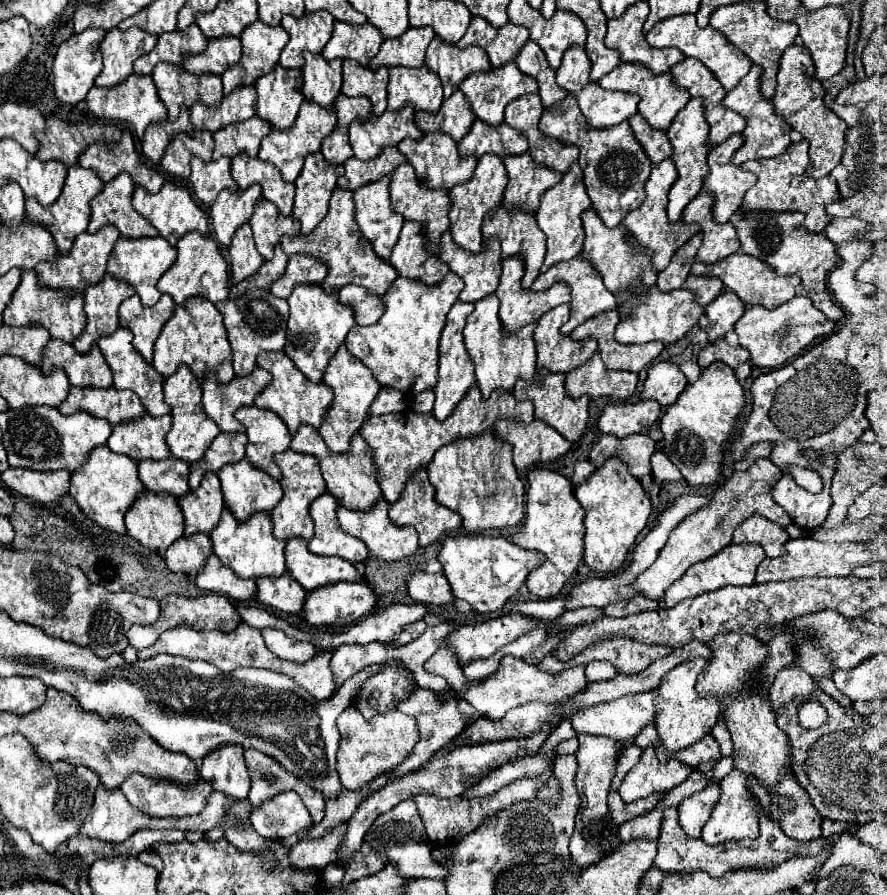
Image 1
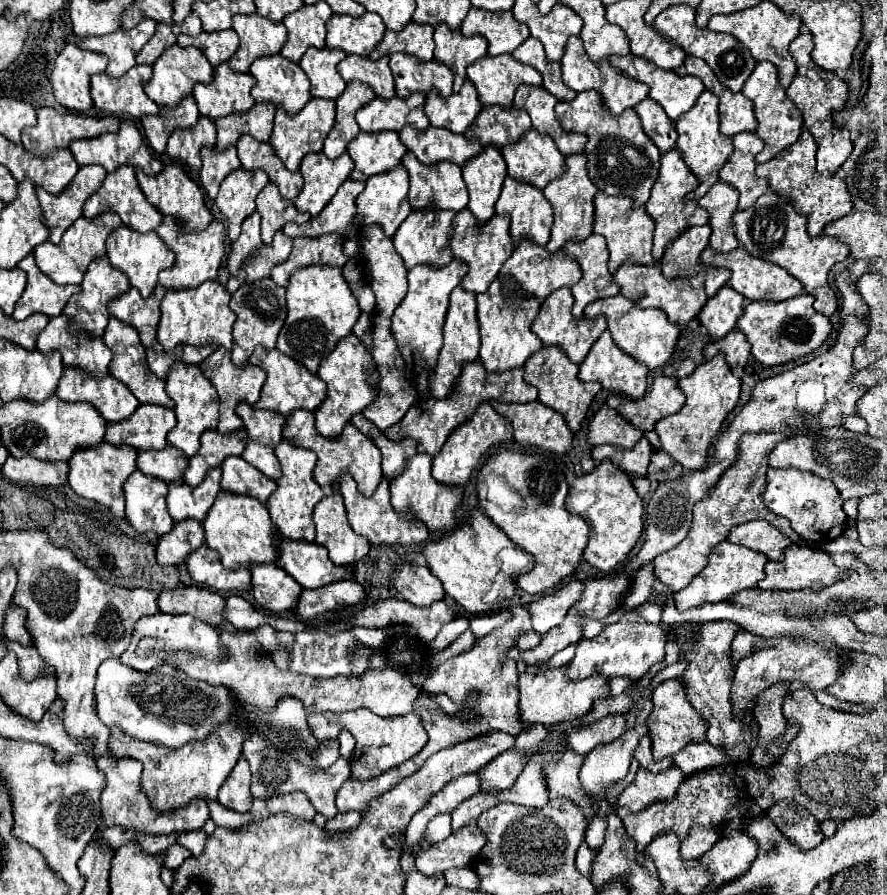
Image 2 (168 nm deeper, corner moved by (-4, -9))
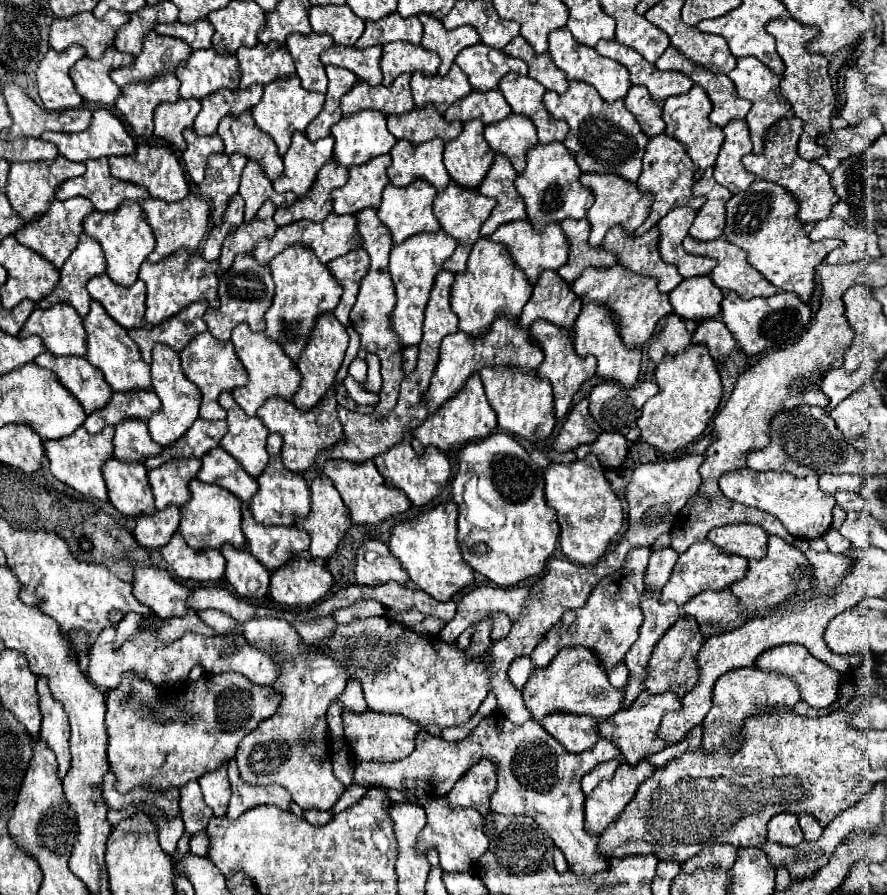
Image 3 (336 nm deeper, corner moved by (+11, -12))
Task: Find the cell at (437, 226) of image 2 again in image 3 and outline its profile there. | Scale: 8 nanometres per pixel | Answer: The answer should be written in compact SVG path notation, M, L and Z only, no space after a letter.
M414 180L412 184L408 184L408 188L396 188L394 184L388 184L384 188L378 216L392 232L394 244L402 244L406 238L420 234L420 232L438 232L440 230L440 222L436 220L436 216L432 212L434 198L436 198L436 188L432 188L432 184L428 184L426 180Z

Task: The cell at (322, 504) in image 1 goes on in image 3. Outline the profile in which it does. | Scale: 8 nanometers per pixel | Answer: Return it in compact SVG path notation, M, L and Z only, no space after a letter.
M316 476L312 482L310 482L310 494L312 494L312 506L310 506L310 514L304 518L304 520L296 520L296 526L298 528L304 528L308 534L310 534L310 556L312 558L328 558L332 556L338 546L340 546L340 540L344 536L344 532L348 530L350 526L350 520L348 520L348 510L344 508L344 502L340 500L340 494L336 492L332 480L328 480L328 476Z

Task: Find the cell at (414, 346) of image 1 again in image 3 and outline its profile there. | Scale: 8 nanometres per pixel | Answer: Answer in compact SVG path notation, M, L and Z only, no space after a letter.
M440 230L436 236L432 236L432 232L420 234L420 236L410 236L408 240L404 240L404 244L394 246L392 256L390 256L390 274L392 274L394 286L396 286L398 302L392 312L392 324L394 324L394 330L400 336L400 342L404 348L412 346L412 344L420 344L424 308L428 304L434 278L436 278L438 270L444 266L444 262L452 256L454 248L456 248L456 240L452 240L452 236L448 236L444 230Z

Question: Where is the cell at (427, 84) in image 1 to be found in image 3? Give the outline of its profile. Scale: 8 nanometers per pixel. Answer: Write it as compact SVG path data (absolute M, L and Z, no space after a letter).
M388 42L382 46L382 74L384 86L390 86L402 72L424 72L424 74L436 74L440 58L436 52L428 52L420 44L404 44L404 42Z

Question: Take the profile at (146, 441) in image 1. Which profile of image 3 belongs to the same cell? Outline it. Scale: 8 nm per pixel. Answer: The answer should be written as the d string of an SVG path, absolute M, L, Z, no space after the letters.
M114 392L112 400L92 412L86 422L84 428L90 434L100 432L106 424L118 424L124 418L140 418L140 420L148 420L156 410L160 410L160 398L156 396L156 392Z

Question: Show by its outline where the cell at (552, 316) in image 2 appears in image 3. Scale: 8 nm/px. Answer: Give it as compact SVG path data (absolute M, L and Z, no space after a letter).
M548 270L540 274L530 300L520 314L520 324L528 328L534 320L544 318L574 332L574 320L578 318L580 310L582 300L570 290L570 284L564 284L558 272Z

